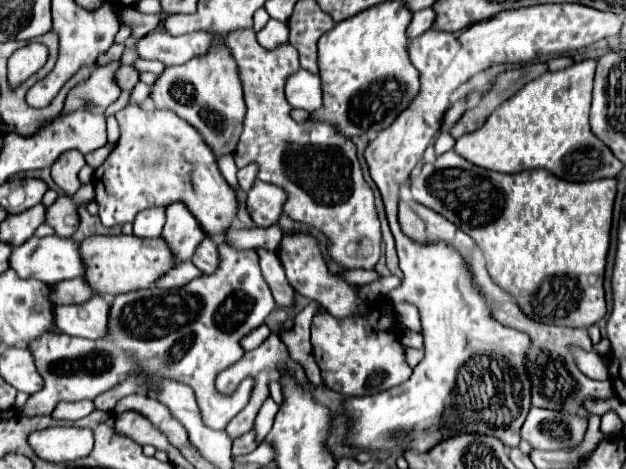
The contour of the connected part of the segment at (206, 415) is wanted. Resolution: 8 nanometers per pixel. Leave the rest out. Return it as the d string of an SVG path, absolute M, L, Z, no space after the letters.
M219 243L219 255L221 255L221 267L217 273L203 275L185 287L179 287L179 289L149 287L149 289L117 295L111 305L109 333L105 339L87 341L87 339L75 339L63 333L43 335L43 339L39 339L39 343L35 343L35 347L29 347L29 349L35 357L37 371L45 379L45 387L39 393L33 393L25 403L25 407L17 410L17 413L27 417L51 415L51 411L55 409L55 403L59 401L95 399L97 395L121 383L131 371L145 369L153 375L165 375L169 379L187 383L195 391L203 423L211 429L225 429L227 423L247 405L249 393L253 389L253 381L251 379L241 381L241 385L231 395L221 395L215 387L215 377L243 357L243 347L239 341L249 331L263 325L263 317L267 317L274 310L275 301L261 275L259 255L255 249L243 251L243 249L231 247L229 243Z

